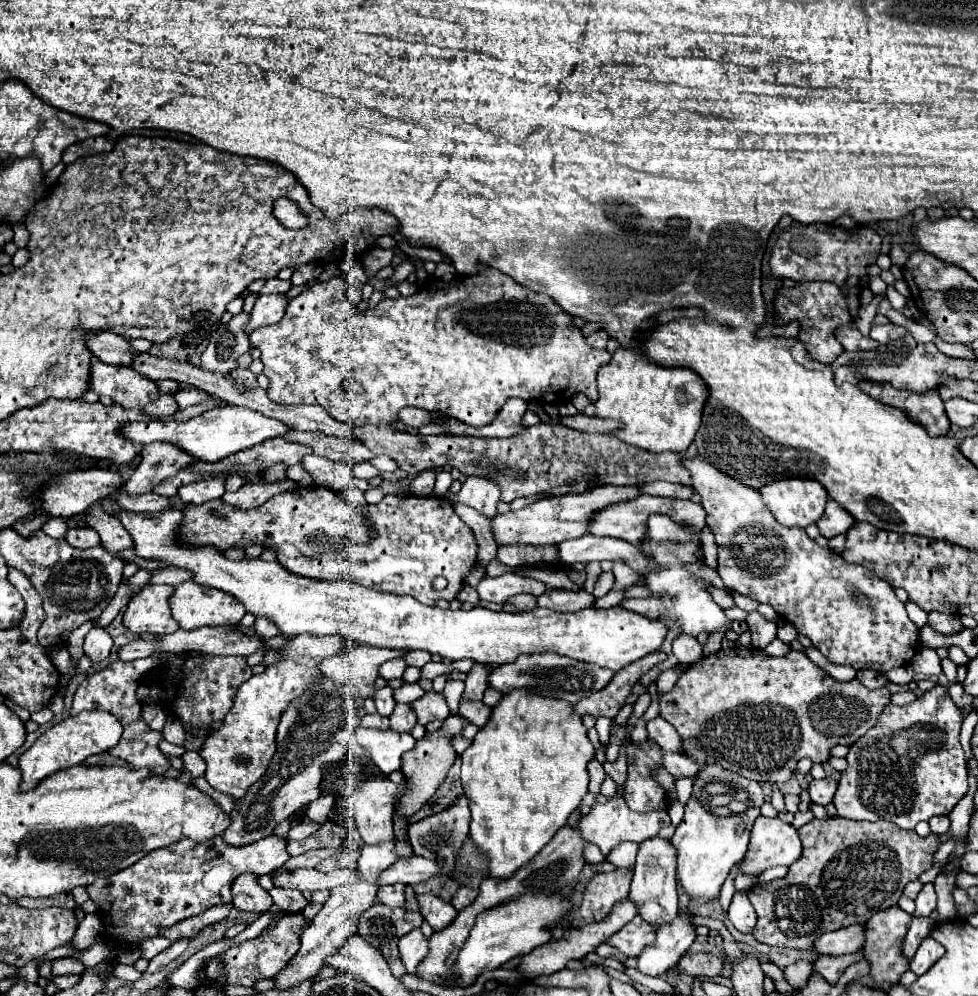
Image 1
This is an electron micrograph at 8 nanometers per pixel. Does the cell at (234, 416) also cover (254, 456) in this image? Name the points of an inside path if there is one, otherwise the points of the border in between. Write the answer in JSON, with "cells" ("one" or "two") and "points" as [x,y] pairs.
{"cells":"two","points":[[195,460],[219,462],[221,459],[239,454],[239,451],[244,451],[249,447],[264,443],[267,439],[283,436]]}

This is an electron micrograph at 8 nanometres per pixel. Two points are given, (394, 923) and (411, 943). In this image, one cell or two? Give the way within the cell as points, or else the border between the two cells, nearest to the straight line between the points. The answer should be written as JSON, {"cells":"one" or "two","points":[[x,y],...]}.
{"cells":"two","points":[[408,973],[399,955],[398,944],[400,938],[403,938],[407,933],[421,928]]}

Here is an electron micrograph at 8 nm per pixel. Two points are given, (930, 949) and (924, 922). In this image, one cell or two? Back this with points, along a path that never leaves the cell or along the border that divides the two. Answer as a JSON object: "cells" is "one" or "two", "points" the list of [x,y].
{"cells":"two","points":[[910,960],[915,956],[915,953],[917,952],[917,949],[921,946],[921,943],[927,937],[931,936]]}

